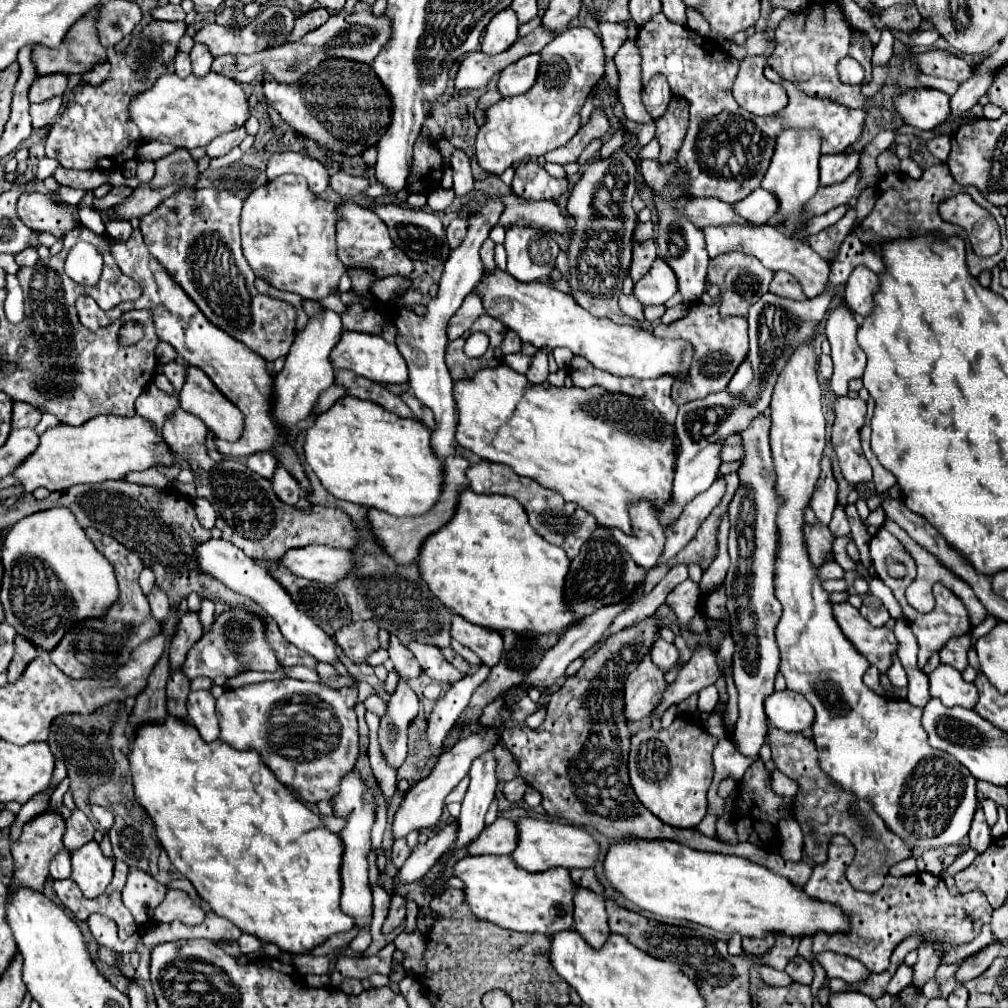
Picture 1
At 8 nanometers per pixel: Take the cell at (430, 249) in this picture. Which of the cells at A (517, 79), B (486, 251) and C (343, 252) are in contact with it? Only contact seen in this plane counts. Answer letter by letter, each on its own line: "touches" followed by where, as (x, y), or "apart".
A: apart
B: apart
C: touches (389, 234)

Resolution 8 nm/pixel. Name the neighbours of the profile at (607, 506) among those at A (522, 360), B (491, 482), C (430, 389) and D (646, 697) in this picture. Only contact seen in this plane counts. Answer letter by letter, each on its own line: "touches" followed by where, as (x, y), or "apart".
A: touches (513, 369)
B: touches (544, 487)
C: touches (455, 410)
D: apart

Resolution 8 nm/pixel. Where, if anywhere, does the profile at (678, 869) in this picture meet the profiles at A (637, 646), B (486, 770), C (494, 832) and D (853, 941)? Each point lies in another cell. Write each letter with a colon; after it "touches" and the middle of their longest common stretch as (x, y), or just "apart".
A: touches (715, 852)
B: apart
C: apart
D: touches (834, 905)

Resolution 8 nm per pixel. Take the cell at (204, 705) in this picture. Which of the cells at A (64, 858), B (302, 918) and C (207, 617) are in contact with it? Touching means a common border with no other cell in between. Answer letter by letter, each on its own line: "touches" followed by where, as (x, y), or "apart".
A: apart
B: touches (199, 733)
C: apart

